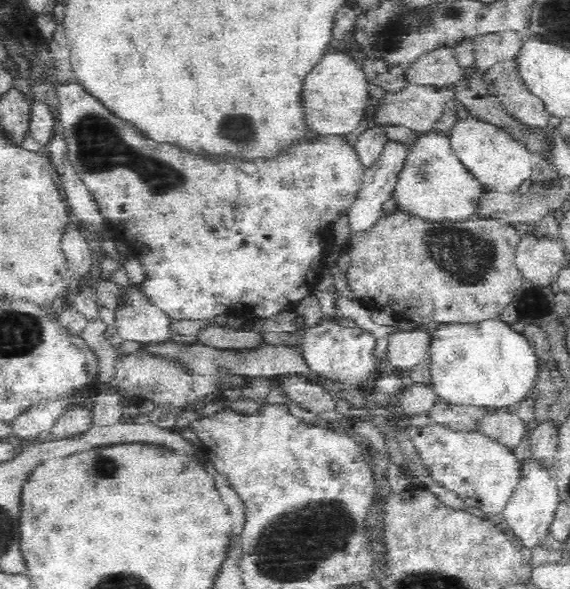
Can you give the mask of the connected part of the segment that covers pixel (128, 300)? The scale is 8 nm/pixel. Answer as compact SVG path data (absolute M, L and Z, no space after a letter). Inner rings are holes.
M117 284L117 306L114 307L113 313L114 325L118 329L118 334L127 341L158 344L170 339L170 317L150 300L139 284L136 284L135 287Z

